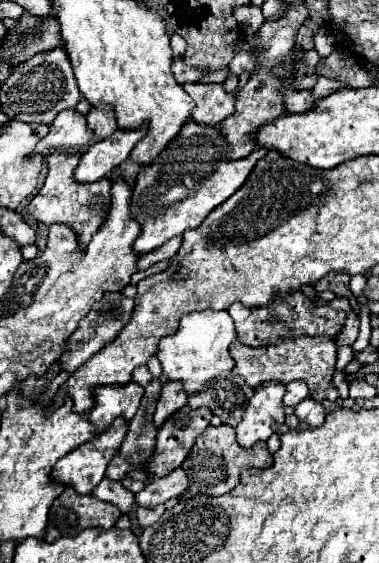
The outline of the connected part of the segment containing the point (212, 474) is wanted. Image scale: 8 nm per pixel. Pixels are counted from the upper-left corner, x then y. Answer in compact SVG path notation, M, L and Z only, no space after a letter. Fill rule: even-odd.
M229 425L207 427L205 433L201 437L197 437L195 447L191 449L191 453L187 455L187 459L181 465L181 469L189 477L189 487L179 497L179 501L193 499L199 493L203 493L207 497L225 495L239 483L241 471L245 471L249 467L271 467L271 463L273 463L273 457L267 449L267 443L257 443L251 449L243 449L235 441L235 429L233 427L229 427Z

